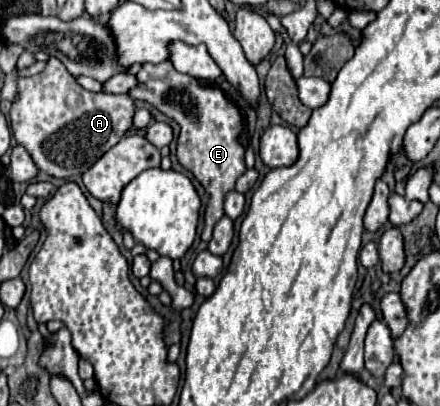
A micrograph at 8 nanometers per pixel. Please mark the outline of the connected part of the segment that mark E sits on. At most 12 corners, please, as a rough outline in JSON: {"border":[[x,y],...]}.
{"border":[[145,63],[129,95],[181,125],[177,159],[211,195],[201,239],[247,171],[219,87]]}

